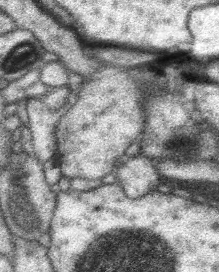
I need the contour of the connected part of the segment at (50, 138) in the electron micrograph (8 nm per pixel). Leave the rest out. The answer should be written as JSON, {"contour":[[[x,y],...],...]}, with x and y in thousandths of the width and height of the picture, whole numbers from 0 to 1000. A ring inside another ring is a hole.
{"contour":[[[123,360],[114,382],[123,404],[123,441],[132,441],[132,485],[151,507],[151,551],[160,551],[160,581],[205,603],[215,588],[233,588],[260,566],[260,507],[251,507],[251,471],[279,441],[288,404],[233,412],[196,368],[178,360]]]}

